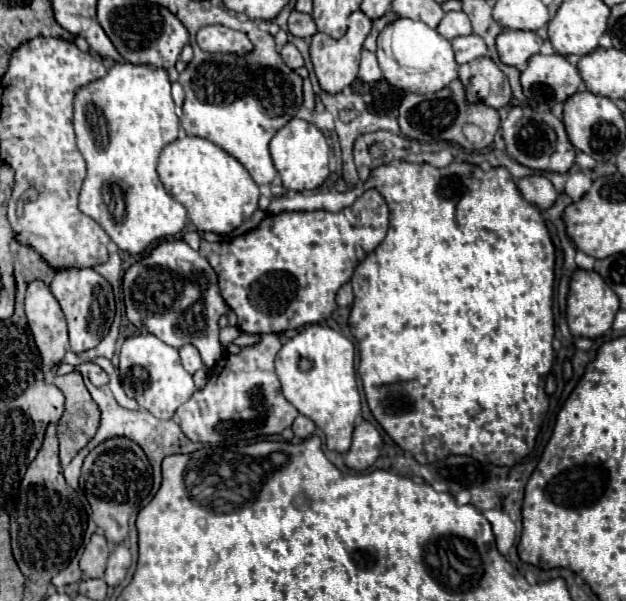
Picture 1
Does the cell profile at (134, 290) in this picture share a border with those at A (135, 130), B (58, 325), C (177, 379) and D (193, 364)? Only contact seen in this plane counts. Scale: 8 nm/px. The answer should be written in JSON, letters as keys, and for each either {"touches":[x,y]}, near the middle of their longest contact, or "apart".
{"A":{"touches":[157,242]},"B":"apart","C":{"touches":[158,338]},"D":{"touches":[198,351]}}

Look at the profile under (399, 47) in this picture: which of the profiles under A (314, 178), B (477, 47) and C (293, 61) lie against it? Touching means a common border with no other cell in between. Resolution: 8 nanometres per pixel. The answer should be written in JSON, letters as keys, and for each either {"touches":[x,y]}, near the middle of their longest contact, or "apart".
{"A":"apart","B":{"touches":[453,53]},"C":"apart"}

